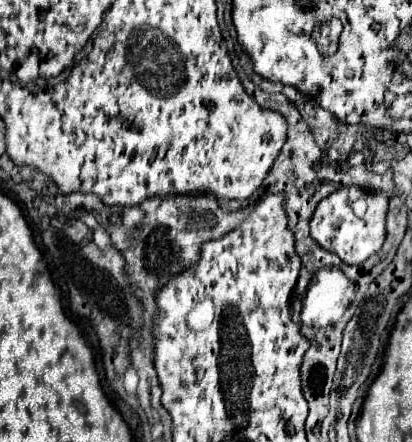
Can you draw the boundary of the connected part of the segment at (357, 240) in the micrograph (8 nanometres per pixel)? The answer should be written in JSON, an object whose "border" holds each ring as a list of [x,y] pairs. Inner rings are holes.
{"border":[[[344,186],[338,188],[336,192],[332,192],[330,196],[326,196],[318,206],[316,212],[310,220],[310,236],[328,252],[340,256],[344,262],[348,264],[360,264],[366,258],[370,258],[372,254],[376,254],[384,240],[386,240],[386,216],[388,216],[388,196],[386,194],[378,194],[378,192],[370,192],[366,188],[360,186]],[[366,196],[368,202],[368,210],[364,216],[356,216],[352,212],[352,204]]]}

